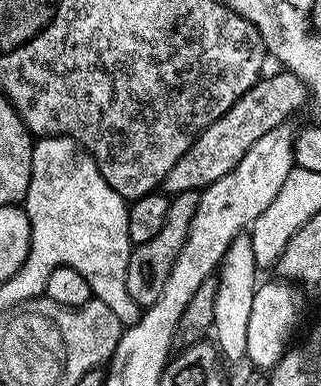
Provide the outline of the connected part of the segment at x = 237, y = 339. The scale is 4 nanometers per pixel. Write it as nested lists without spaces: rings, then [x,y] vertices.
[[[249,233],[238,234],[232,240],[228,252],[216,271],[218,287],[216,288],[216,316],[214,317],[213,341],[221,355],[232,362],[243,361],[248,348],[248,316],[252,312],[254,292],[259,285],[260,267],[256,264],[256,256],[252,256],[252,240]]]

